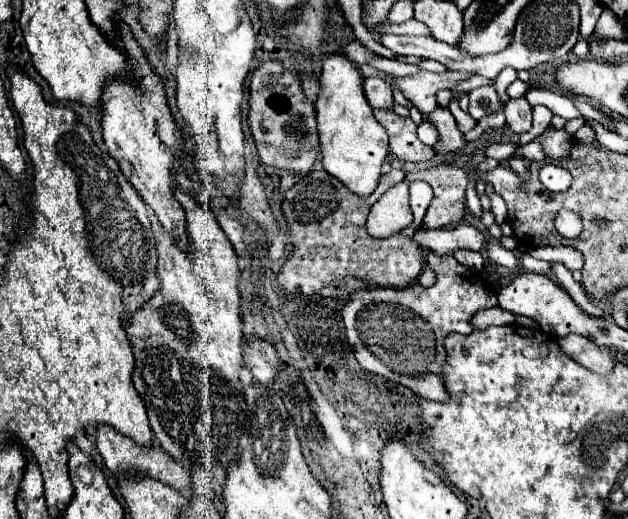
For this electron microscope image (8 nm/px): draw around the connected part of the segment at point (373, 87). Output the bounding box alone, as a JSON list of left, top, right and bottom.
[364,77,394,111]

